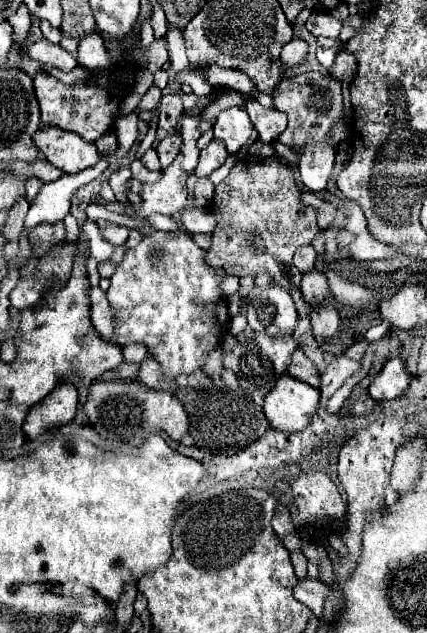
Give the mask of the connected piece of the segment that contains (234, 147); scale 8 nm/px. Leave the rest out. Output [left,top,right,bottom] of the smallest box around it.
[214,108,254,154]

